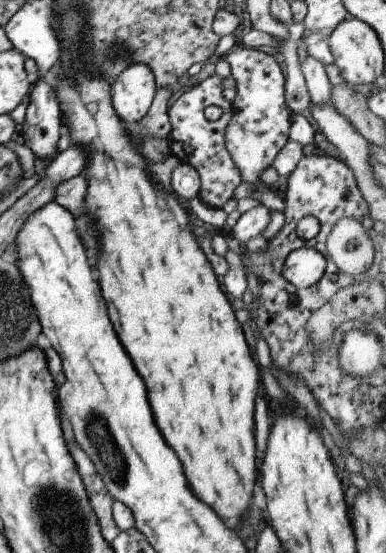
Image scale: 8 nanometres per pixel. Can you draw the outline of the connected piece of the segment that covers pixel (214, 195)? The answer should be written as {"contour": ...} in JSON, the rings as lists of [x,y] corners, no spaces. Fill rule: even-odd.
{"contour":[[[217,74],[185,91],[168,109],[168,117],[172,124],[172,131],[167,139],[170,153],[179,162],[191,165],[198,172],[198,197],[207,207],[223,209],[233,198],[235,189],[242,183],[241,173],[226,147],[226,130],[233,115],[230,96],[222,86],[222,78]],[[210,105],[223,110],[223,115],[218,121],[211,122],[205,118],[205,108]]]}

